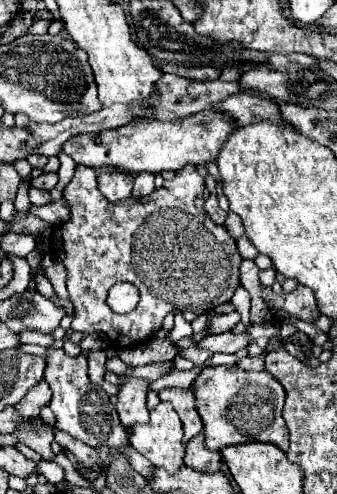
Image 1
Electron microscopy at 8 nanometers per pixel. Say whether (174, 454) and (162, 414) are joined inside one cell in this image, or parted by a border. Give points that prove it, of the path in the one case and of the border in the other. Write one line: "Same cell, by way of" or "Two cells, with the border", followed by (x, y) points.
Same cell, by way of (165, 447), (162, 435)

